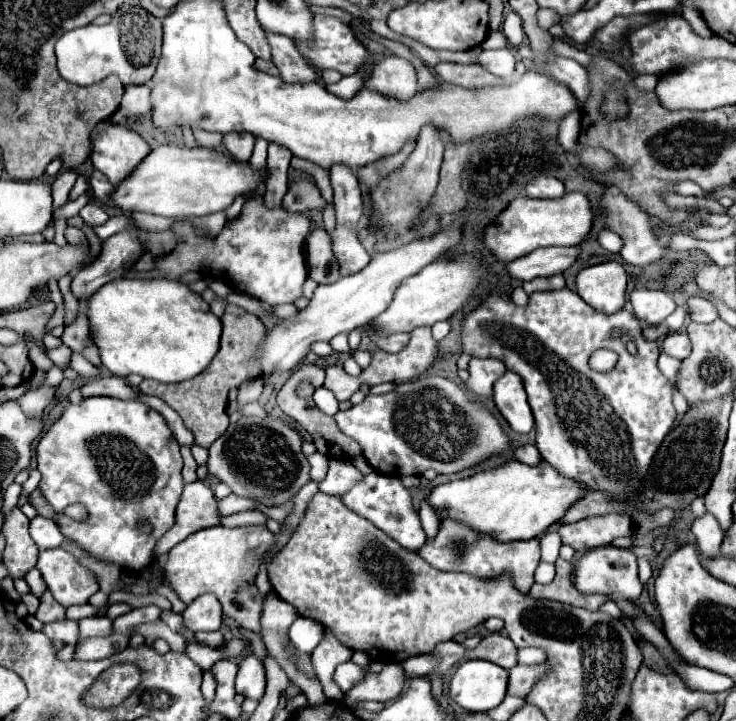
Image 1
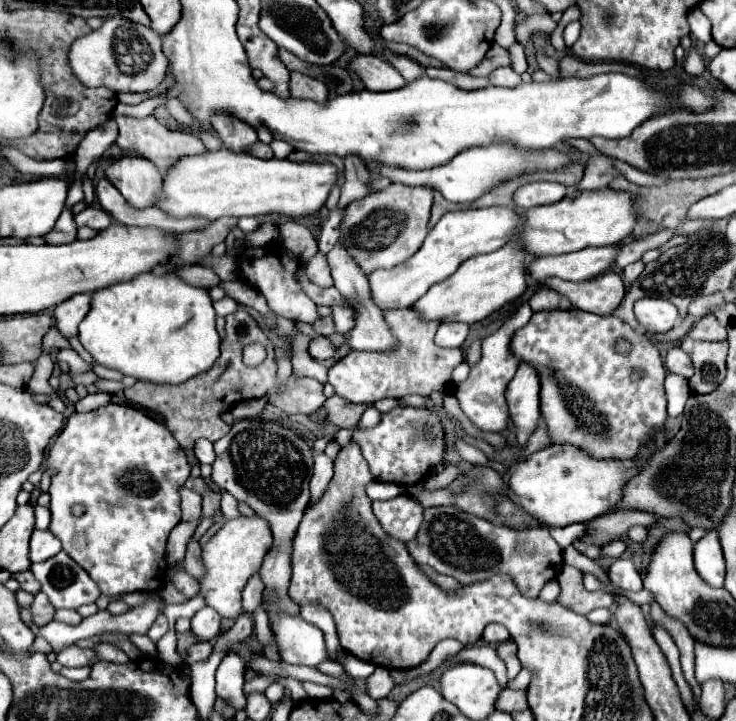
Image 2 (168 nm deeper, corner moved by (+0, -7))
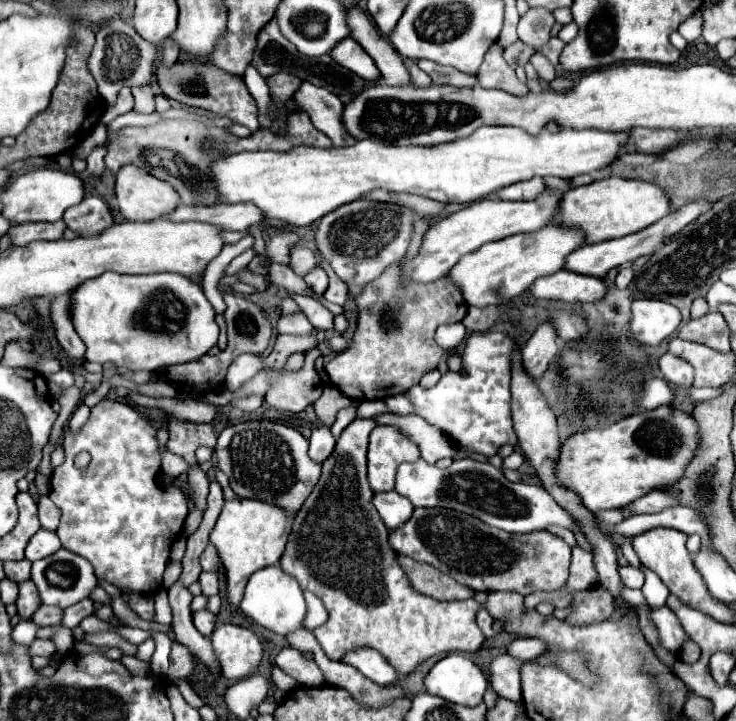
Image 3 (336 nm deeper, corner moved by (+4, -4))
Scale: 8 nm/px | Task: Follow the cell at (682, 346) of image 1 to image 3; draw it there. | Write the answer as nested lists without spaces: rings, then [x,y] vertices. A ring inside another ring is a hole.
[[[671,352],[661,356],[659,368],[661,368],[665,380],[669,380],[675,386],[687,388],[687,386],[693,384],[693,366],[687,360],[683,360],[683,358],[679,358]]]

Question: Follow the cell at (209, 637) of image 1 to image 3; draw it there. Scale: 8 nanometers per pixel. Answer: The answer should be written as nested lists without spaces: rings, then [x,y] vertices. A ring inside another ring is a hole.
[[[175,642],[173,644],[173,650],[171,650],[171,656],[169,656],[169,678],[171,680],[179,680],[179,678],[189,678],[193,672],[195,672],[195,658],[193,654],[189,654],[189,650]]]

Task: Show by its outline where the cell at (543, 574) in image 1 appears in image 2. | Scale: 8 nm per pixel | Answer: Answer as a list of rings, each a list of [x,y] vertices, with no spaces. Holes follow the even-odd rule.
[[[557,581],[547,583],[547,585],[543,587],[541,595],[539,595],[539,599],[541,599],[541,601],[547,601],[547,603],[557,603],[557,597],[559,597],[559,585],[557,585]]]

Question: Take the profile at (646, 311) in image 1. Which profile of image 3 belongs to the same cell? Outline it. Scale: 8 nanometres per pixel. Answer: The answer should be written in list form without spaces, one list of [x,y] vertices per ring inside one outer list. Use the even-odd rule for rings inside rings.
[[[635,300],[631,308],[631,332],[639,342],[649,346],[657,346],[669,338],[681,324],[679,310],[663,300]]]

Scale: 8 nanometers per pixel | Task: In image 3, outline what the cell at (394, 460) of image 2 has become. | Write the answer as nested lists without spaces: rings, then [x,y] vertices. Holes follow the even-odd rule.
[[[375,426],[369,436],[367,480],[373,492],[387,492],[395,486],[397,468],[403,462],[417,462],[419,446],[395,426]]]

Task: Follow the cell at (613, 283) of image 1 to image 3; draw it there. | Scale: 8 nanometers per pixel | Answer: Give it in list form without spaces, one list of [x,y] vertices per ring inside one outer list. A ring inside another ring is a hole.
[[[559,270],[547,278],[539,278],[531,286],[531,294],[541,300],[561,300],[567,304],[575,302],[599,302],[607,294],[607,286],[601,278],[573,274]]]

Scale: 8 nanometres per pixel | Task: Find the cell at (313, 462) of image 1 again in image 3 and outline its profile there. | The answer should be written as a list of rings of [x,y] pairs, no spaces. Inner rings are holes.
[[[355,401],[355,404],[353,404],[353,406],[341,410],[337,414],[336,421],[333,424],[333,426],[331,426],[331,428],[332,429],[340,428],[342,430],[344,426],[348,426],[354,420],[358,406],[359,406],[359,403]]]

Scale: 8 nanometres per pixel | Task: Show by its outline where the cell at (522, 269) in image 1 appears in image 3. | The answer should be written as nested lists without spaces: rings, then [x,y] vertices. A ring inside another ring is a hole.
[[[689,202],[687,206],[677,208],[675,212],[667,214],[665,218],[661,218],[659,222],[655,222],[653,226],[649,226],[645,230],[639,230],[635,234],[629,234],[629,236],[623,236],[623,238],[613,238],[613,240],[607,240],[607,242],[597,242],[597,244],[583,244],[579,250],[573,250],[569,254],[567,264],[563,268],[571,270],[575,274],[587,274],[587,276],[599,276],[599,278],[603,278],[615,266],[621,266],[625,262],[637,260],[639,256],[645,256],[645,254],[653,254],[653,250],[655,250],[655,246],[659,242],[663,242],[667,236],[673,236],[673,234],[681,232],[689,222],[697,220],[701,214],[705,214],[707,210],[711,210],[711,206],[713,206],[713,202]]]

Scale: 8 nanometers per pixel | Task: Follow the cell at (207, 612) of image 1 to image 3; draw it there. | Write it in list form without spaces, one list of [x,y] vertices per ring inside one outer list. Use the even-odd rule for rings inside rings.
[[[209,610],[193,612],[193,624],[203,636],[211,636],[211,632],[215,630],[215,622],[217,622],[217,616]]]

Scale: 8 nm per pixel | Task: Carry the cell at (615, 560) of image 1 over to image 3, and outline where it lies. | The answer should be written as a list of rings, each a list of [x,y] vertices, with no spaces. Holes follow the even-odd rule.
[[[625,566],[625,568],[619,568],[619,574],[621,574],[621,580],[627,588],[641,588],[643,586],[643,572],[639,568],[633,568],[633,566]]]

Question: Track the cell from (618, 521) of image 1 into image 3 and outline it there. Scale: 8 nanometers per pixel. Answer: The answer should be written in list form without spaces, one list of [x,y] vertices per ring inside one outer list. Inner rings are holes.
[[[653,490],[651,494],[637,498],[637,502],[627,504],[625,510],[629,510],[631,514],[653,514],[653,512],[661,512],[663,508],[669,508],[669,506],[675,506],[675,504],[677,504],[677,500],[673,496]]]

